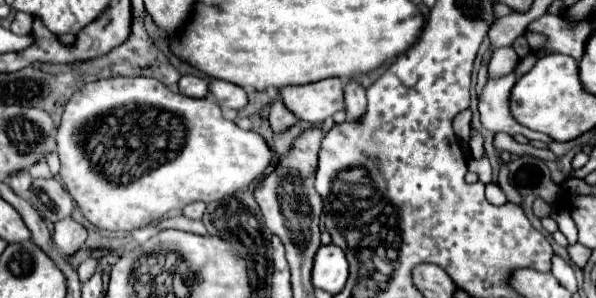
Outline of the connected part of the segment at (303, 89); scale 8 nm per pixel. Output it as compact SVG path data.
M328 78L316 84L286 86L282 90L282 100L300 120L320 124L344 108L344 80Z

